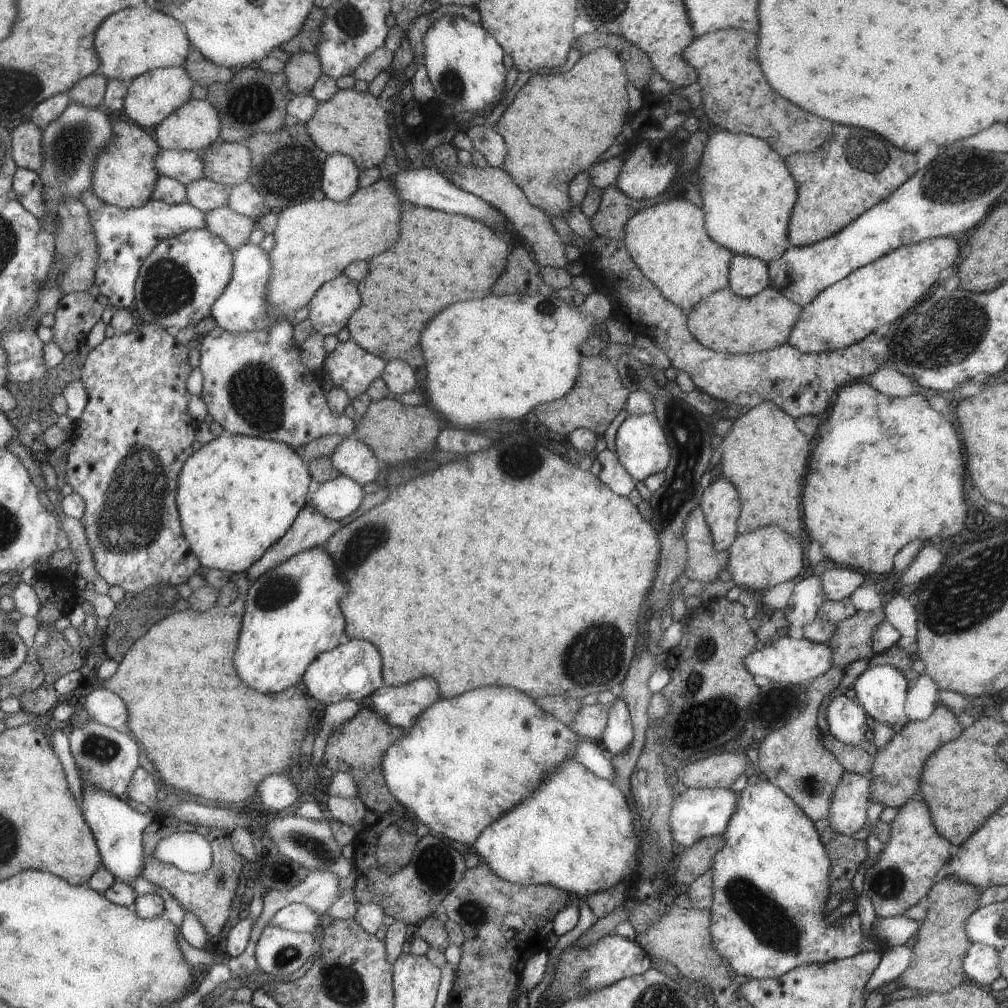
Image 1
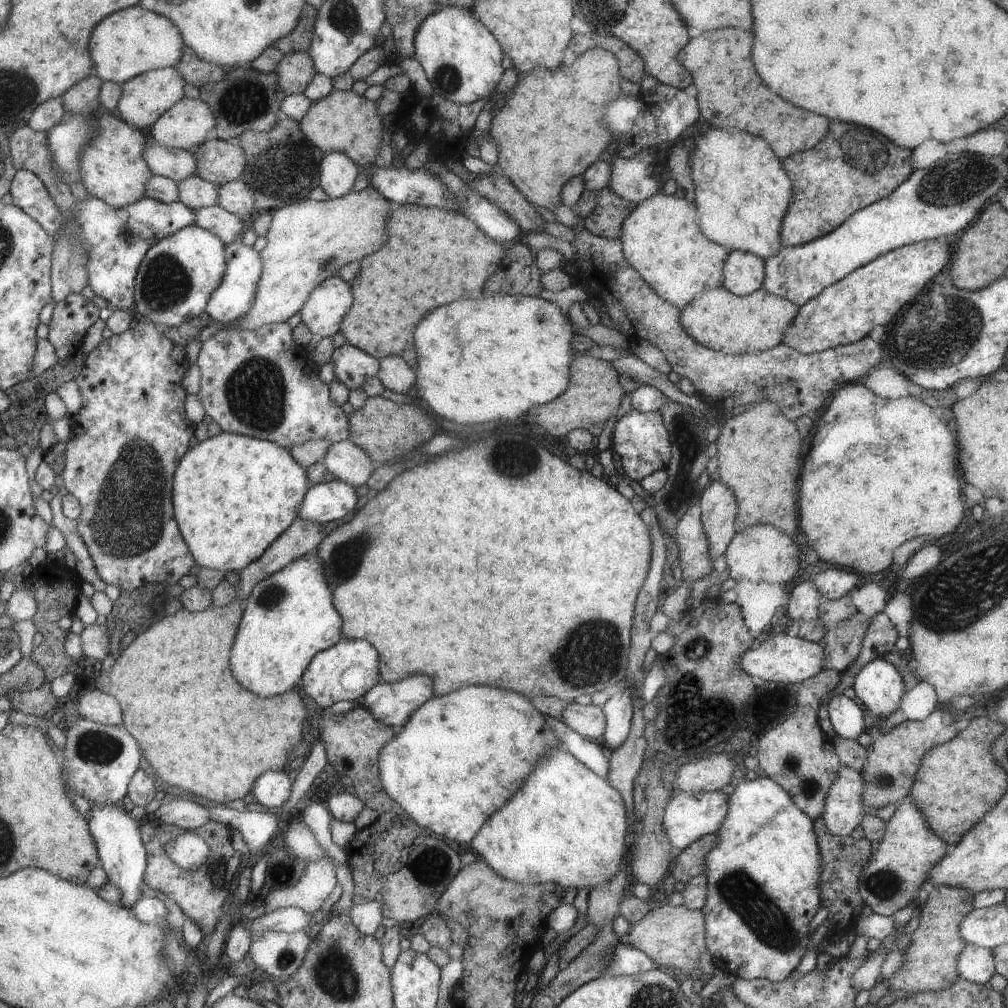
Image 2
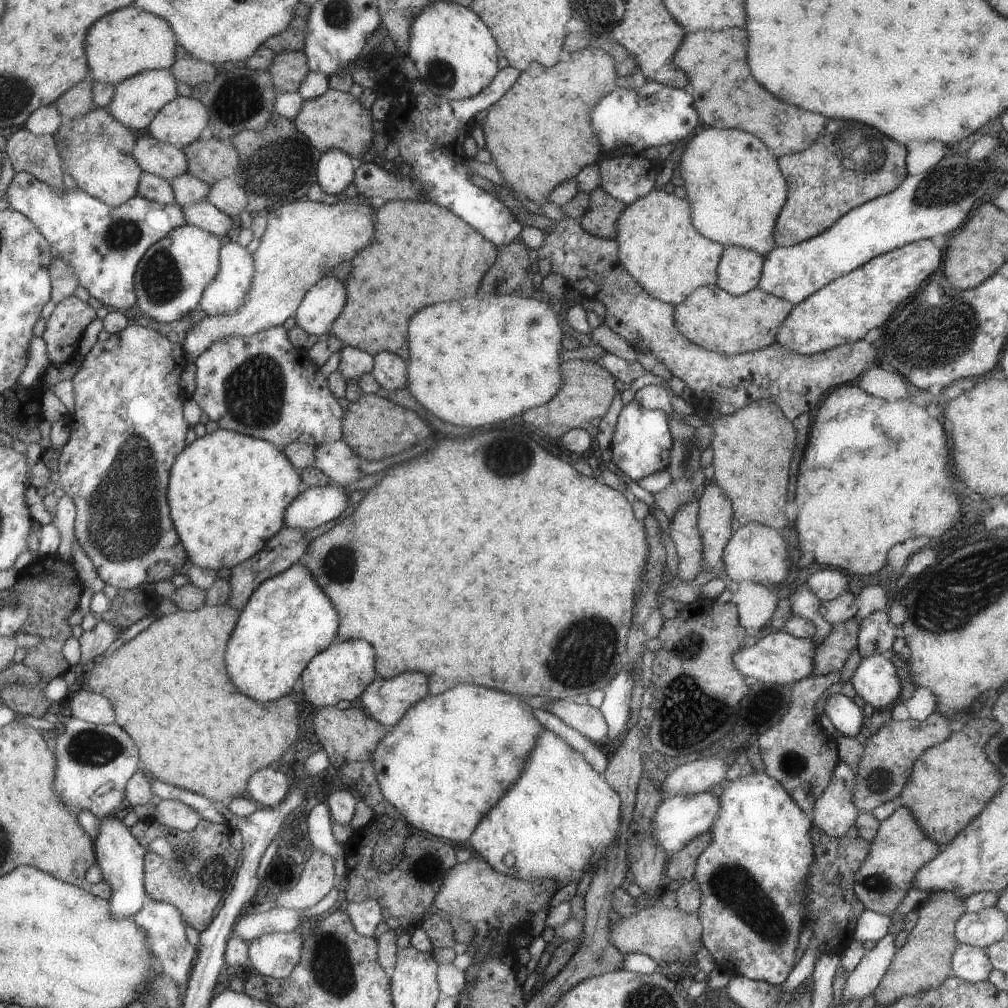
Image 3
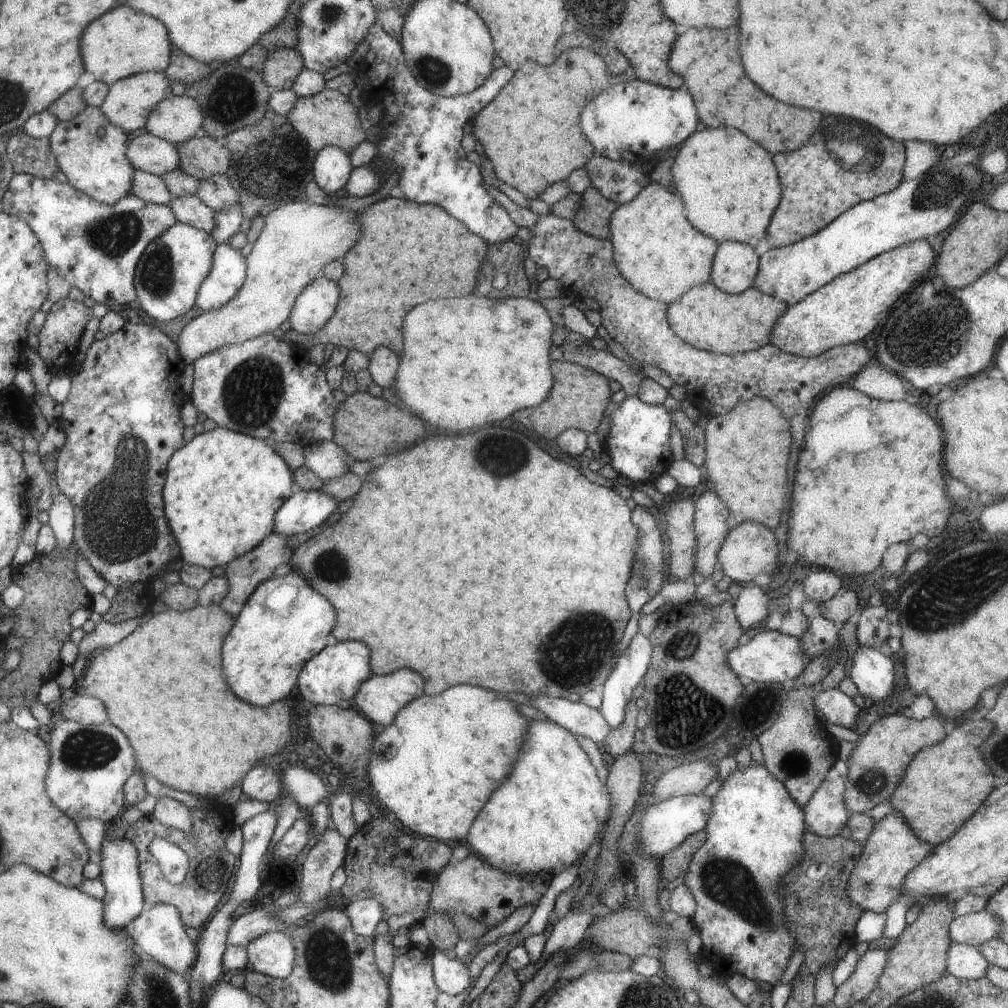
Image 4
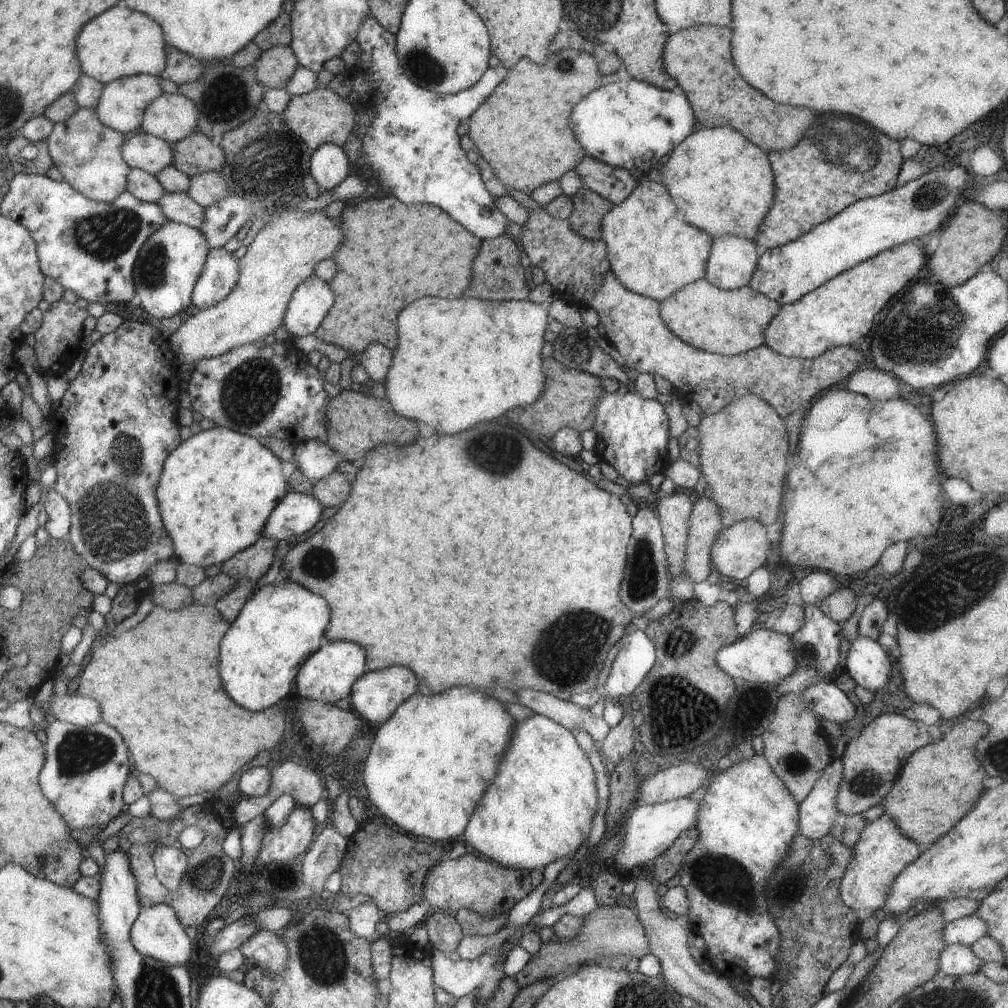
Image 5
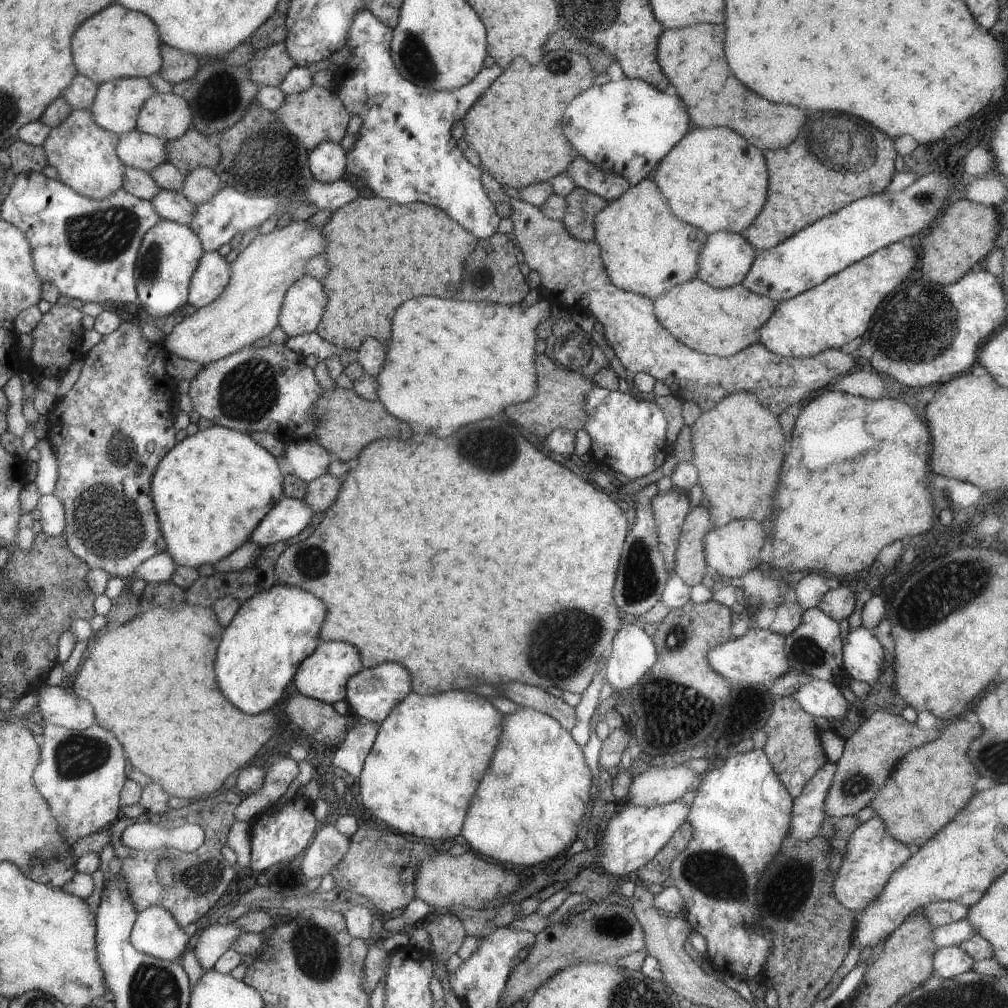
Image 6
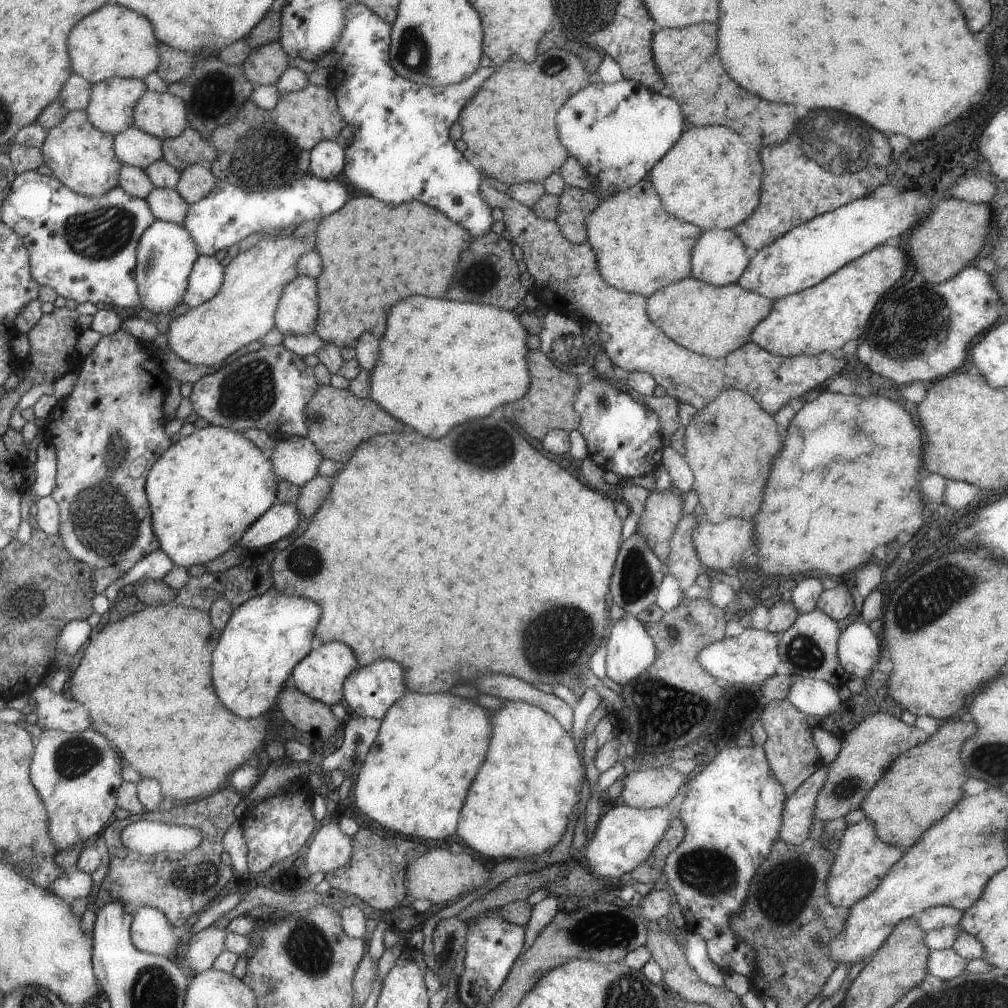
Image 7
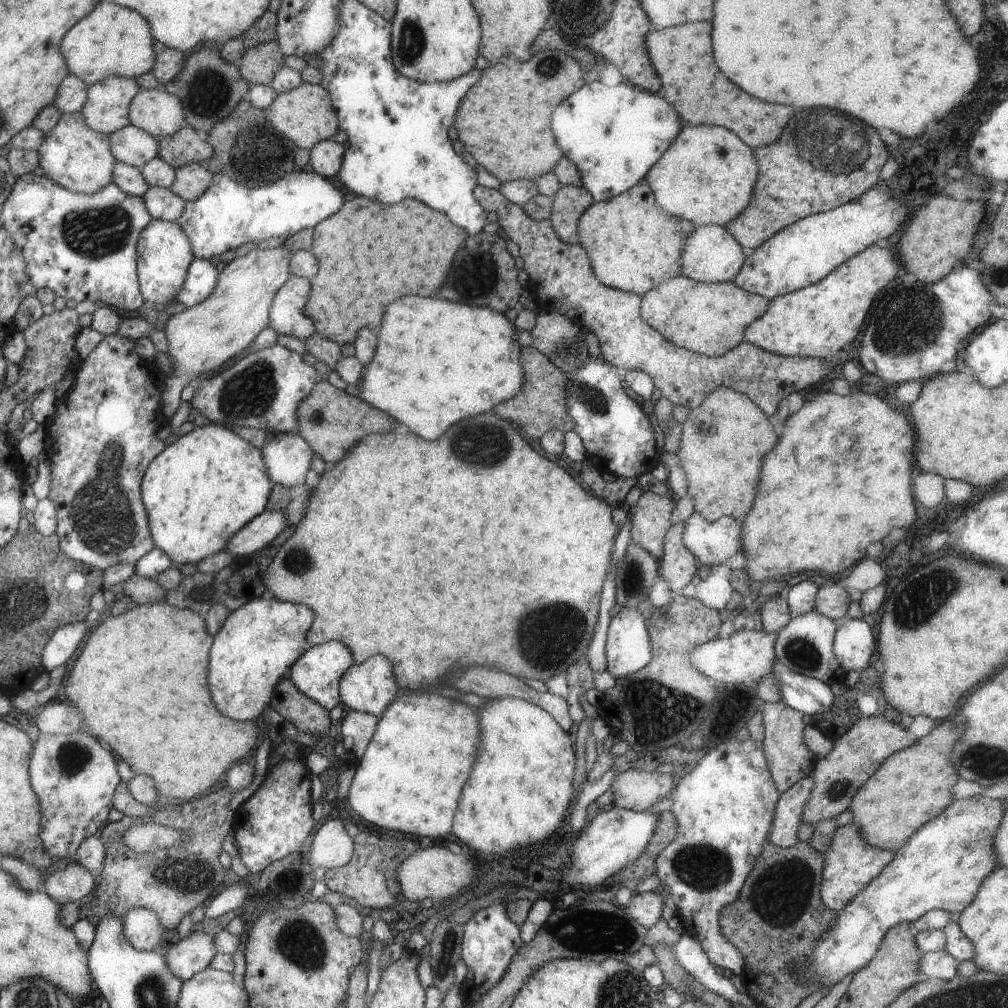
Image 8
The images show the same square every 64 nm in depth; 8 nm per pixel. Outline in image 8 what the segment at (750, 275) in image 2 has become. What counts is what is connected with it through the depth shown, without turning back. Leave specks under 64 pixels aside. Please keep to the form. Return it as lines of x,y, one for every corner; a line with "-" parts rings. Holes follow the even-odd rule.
704,225
696,227
685,240
681,254
681,274
703,283
725,283
737,278
738,272
745,264
744,250
737,237
725,226

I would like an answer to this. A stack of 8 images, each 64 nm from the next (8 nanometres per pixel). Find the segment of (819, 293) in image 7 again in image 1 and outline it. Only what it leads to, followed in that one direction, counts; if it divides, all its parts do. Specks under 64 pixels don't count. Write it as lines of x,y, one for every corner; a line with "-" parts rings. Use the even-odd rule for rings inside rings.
935,237
897,250
858,268
846,279
826,288
813,301
802,307
801,317
790,332
788,344
802,353
838,351
850,347
873,334
876,328
899,320
908,310
921,303
922,296
934,286
944,268
950,268
958,258
958,240

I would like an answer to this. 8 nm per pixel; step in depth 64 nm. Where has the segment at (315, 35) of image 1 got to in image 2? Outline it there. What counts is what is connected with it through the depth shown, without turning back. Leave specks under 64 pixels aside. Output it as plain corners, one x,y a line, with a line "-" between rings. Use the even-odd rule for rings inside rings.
307,5
302,12
297,28
272,46
278,48
285,56
299,51
309,52
310,44
313,43
313,29
316,27
316,23
317,9

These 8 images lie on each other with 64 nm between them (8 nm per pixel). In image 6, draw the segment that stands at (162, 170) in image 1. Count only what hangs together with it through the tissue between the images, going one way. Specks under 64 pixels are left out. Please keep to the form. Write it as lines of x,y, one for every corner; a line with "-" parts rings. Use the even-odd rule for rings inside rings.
134,128
122,135
118,154
125,166
152,172
168,160
168,145
161,137
142,133

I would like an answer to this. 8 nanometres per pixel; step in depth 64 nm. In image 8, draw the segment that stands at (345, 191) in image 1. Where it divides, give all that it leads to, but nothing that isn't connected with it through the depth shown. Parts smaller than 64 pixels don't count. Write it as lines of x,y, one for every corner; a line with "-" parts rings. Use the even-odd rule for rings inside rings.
334,139
323,140
311,148
309,170
325,176
327,179
336,178
341,171
344,146
342,143
334,142

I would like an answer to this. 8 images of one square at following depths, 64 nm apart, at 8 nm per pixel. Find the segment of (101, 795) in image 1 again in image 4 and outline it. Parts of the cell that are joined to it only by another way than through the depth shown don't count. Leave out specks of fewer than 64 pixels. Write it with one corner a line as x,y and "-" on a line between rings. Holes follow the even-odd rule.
108,829
108,838
103,842
100,862
103,867
101,880
106,884
108,892
104,896
106,902
106,924
116,930
127,930
130,922
142,912
145,907
144,885
141,879
141,862
138,858
137,846
128,838
110,838
113,830

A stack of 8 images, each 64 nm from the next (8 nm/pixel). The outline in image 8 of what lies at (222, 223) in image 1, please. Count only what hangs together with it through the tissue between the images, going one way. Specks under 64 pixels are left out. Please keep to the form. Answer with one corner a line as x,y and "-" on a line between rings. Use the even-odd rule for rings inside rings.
150,187
143,199
153,219
176,222
185,209
185,200
171,188

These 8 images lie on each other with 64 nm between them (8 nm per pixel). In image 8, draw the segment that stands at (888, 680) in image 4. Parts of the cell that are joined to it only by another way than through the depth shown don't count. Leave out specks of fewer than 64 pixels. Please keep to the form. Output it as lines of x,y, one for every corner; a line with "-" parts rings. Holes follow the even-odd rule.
850,619
837,628
833,649
847,672
862,672
876,652
876,638
864,619

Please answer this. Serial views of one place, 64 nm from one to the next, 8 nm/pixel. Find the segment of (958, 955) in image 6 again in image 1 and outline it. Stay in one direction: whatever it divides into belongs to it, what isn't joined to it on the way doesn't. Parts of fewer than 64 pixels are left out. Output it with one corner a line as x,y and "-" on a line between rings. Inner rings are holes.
974,943
965,957
964,970
969,981
989,987
1000,977
998,950
980,943

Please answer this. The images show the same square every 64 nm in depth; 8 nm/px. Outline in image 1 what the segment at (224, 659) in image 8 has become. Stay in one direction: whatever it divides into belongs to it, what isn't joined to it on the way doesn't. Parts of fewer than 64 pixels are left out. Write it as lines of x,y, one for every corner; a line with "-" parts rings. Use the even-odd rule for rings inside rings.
323,546
292,556
249,587
234,664
238,676
254,690
266,694
298,685
322,652
337,648
346,639
340,600
348,594
348,586
338,580
336,562

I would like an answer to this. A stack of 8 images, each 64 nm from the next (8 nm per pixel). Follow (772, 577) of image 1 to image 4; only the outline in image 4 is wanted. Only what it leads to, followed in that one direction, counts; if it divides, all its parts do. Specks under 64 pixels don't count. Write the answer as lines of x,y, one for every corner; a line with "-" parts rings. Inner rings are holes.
745,521
738,524
738,527
729,530
725,543
717,555
717,564
720,564
725,576
732,579
732,582
749,584
750,580
758,574
772,575
778,568
778,544
772,530
755,521

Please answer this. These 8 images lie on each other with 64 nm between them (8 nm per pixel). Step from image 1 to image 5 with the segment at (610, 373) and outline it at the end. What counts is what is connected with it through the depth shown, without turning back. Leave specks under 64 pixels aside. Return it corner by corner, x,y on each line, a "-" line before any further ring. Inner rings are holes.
546,358
544,370
548,383
545,385
545,392
541,395
541,399
529,406
515,407
508,412
508,418
514,424
528,426
530,430
540,430
542,437
550,440
565,427
578,430
580,433
592,429
599,399
606,394
601,378
581,370
571,369
555,358

